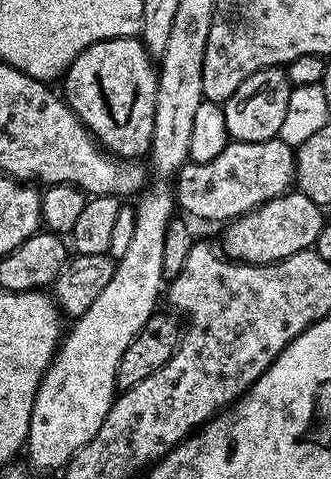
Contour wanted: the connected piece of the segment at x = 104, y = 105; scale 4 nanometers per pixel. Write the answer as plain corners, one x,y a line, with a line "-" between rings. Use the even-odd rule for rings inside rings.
139,38
103,39
90,45
68,67
62,76
62,98
69,109
91,129
105,151
122,159
140,159
152,150
154,105
158,97
157,64

